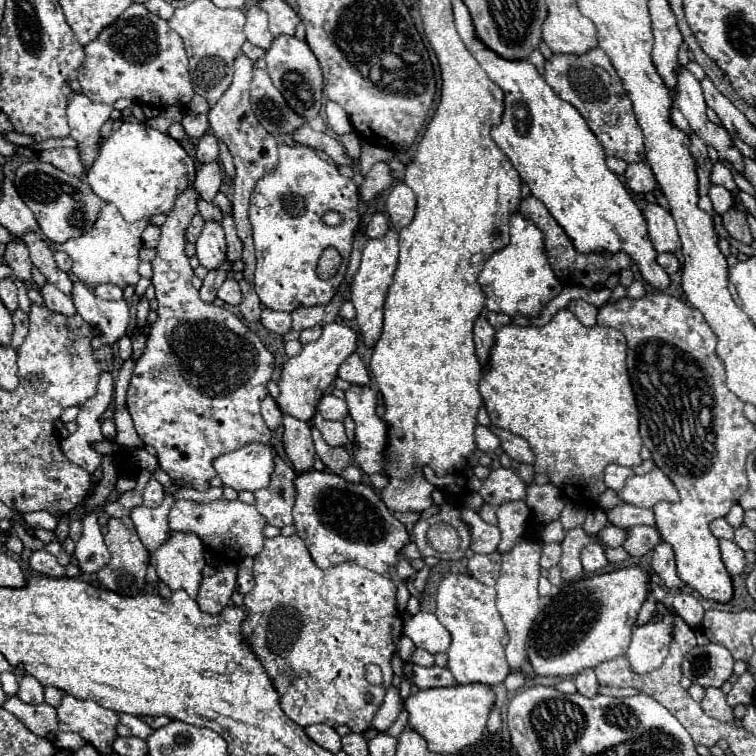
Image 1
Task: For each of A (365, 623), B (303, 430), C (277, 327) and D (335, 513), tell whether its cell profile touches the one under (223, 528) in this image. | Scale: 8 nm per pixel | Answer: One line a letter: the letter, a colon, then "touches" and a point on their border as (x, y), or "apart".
A: touches (261, 548)
B: apart
C: apart
D: apart

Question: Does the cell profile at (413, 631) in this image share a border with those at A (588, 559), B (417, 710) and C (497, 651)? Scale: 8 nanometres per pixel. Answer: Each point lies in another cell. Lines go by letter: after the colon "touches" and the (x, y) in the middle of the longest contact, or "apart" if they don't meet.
A: apart
B: apart
C: touches (445, 629)

